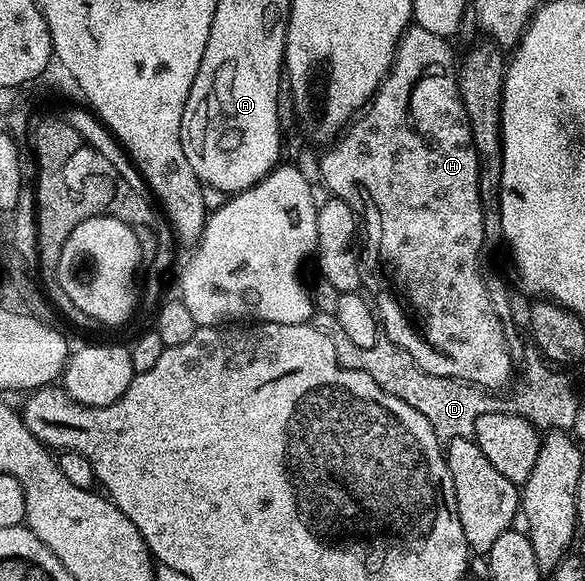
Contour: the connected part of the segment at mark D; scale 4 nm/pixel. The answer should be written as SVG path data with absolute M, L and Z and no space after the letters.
M320 315L318 319L318 327L330 336L341 366L356 368L369 374L369 378L373 378L373 382L377 382L377 386L381 386L381 390L385 390L389 394L401 398L401 402L413 406L413 410L417 410L429 420L429 426L433 426L440 443L446 444L453 438L470 439L475 435L477 419L481 418L481 415L486 412L504 411L505 404L494 400L491 397L494 395L488 394L484 389L476 388L473 384L465 384L462 380L441 378L439 375L421 370L417 366L417 362L413 362L411 355L398 348L396 344L380 342L372 348L362 348L356 346L354 342L349 342L349 338L343 333L341 326L337 326L334 316Z

